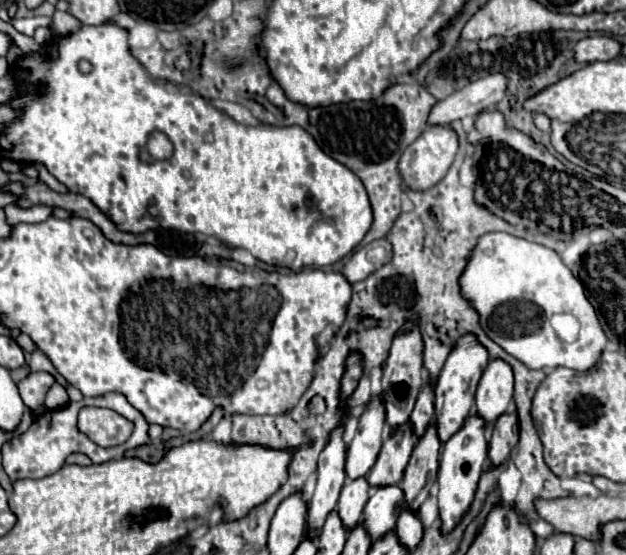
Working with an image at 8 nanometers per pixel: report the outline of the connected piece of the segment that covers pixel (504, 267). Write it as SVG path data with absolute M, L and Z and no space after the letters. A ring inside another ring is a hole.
M486 233L478 239L476 247L472 249L466 261L466 267L458 279L458 285L460 285L462 297L480 315L480 327L486 331L486 335L494 343L498 343L506 353L516 357L520 363L524 363L528 369L570 367L576 371L586 371L598 361L606 345L606 335L598 323L594 307L588 303L584 295L582 283L560 261L558 253L544 245L514 237L508 233ZM556 313L570 313L578 319L580 331L578 331L576 341L570 341L570 343L560 341L560 337L556 335L556 331L550 325L550 319Z

